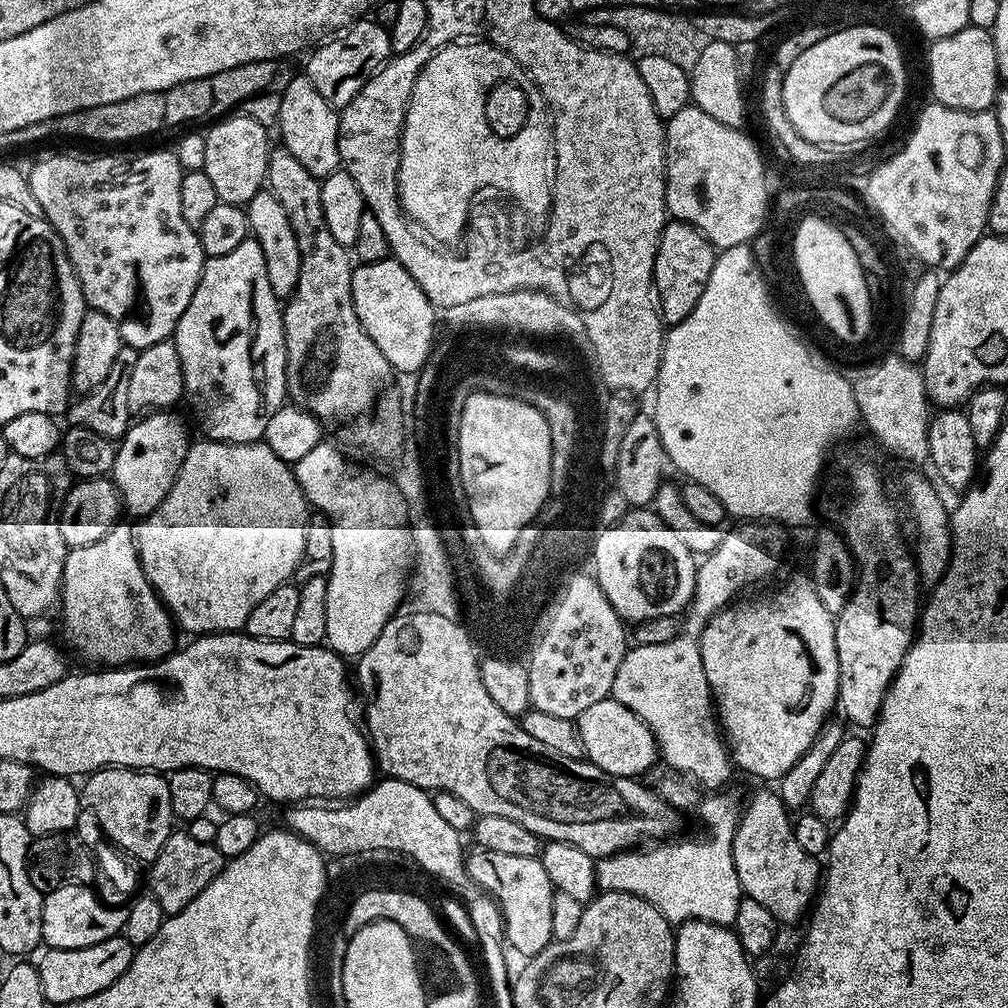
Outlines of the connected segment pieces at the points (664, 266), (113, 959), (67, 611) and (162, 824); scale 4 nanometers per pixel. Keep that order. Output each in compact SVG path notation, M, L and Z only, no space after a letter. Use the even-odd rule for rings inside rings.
M678 219L665 223L652 271L654 296L665 325L682 322L694 310L698 298L702 298L702 290L706 290L706 282L710 278L710 270L714 270L717 255L717 249L698 229Z
M121 934L106 938L106 942L94 942L94 946L66 950L65 948L48 948L45 956L38 960L40 977L44 983L44 999L52 1000L60 1006L67 1006L71 1000L81 1000L93 996L95 992L106 990L130 966L134 955L134 944Z
M117 522L116 525L106 534L106 538L102 538L98 542L94 542L90 546L82 546L81 548L73 548L68 553L66 562L64 563L64 573L60 579L60 598L58 601L58 613L60 612L60 620L64 623L64 640L81 656L84 660L89 660L92 666L132 666L137 662L155 662L163 660L165 656L172 655L177 647L176 632L177 625L174 623L172 613L164 607L160 600L160 595L152 588L152 583L146 578L146 574L140 565L140 555L136 549L136 541L134 532L131 527L127 528L124 522Z
M109 766L91 773L85 782L81 787L81 798L88 798L86 807L98 818L105 837L130 858L132 856L142 864L151 863L174 828L167 779L151 770Z

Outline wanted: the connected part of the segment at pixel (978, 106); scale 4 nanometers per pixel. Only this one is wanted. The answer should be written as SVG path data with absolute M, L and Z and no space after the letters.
M967 27L958 30L958 34L950 34L950 38L931 41L927 48L928 88L932 91L931 99L935 103L945 104L954 110L971 112L979 112L989 107L998 73L994 46L988 33Z

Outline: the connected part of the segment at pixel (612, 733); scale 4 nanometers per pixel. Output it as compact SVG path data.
M611 698L594 702L594 706L582 710L575 722L588 763L598 766L606 774L640 778L657 763L658 749L654 734L631 710L622 706L622 702Z

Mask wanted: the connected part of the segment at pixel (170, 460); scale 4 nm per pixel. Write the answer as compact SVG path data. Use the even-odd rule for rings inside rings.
M153 410L133 419L129 423L128 433L116 444L110 479L127 515L129 512L135 518L143 518L162 506L166 494L170 494L178 478L178 470L182 470L190 437L187 426L176 420L174 413L172 410Z

